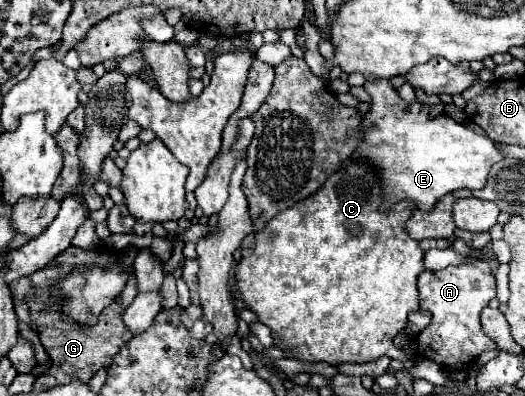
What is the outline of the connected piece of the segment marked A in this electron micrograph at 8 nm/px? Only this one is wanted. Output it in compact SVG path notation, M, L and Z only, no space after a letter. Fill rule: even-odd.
M469 257L461 265L449 265L441 271L423 271L419 275L421 309L433 313L433 321L417 337L417 353L437 361L443 367L471 363L483 351L495 351L493 341L481 329L481 311L495 297L495 277L487 261Z

